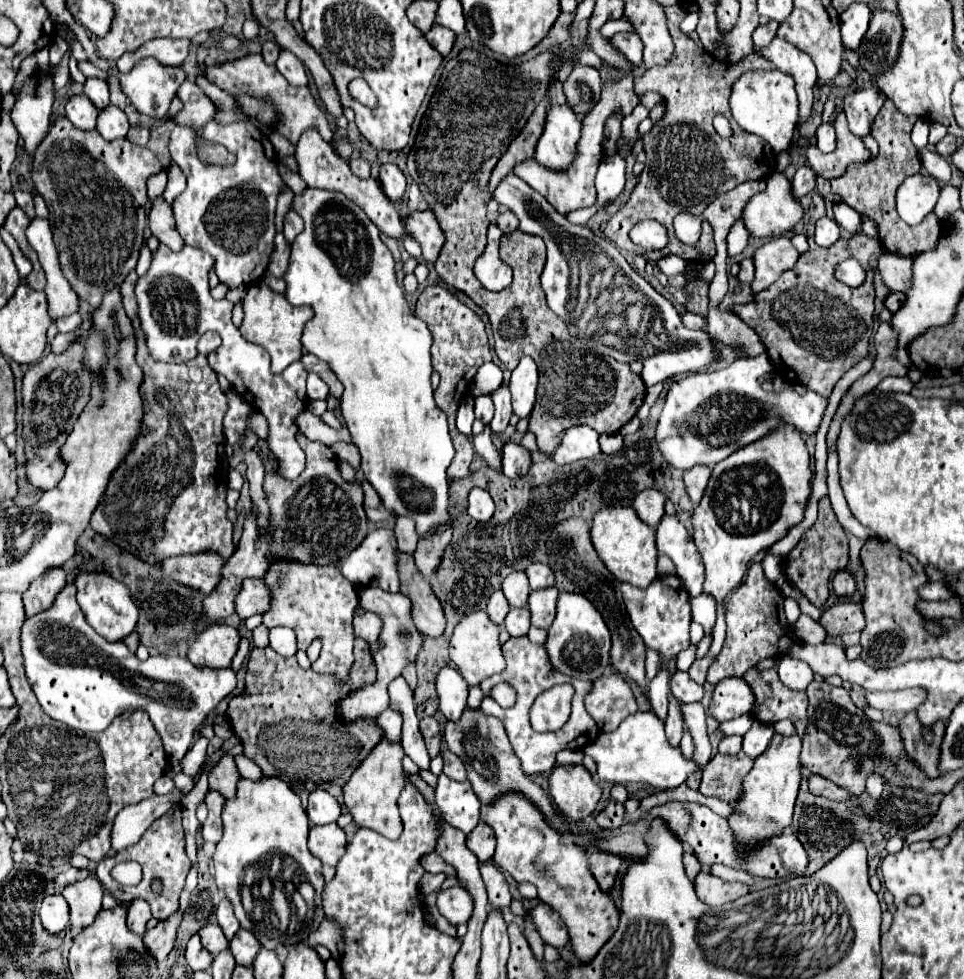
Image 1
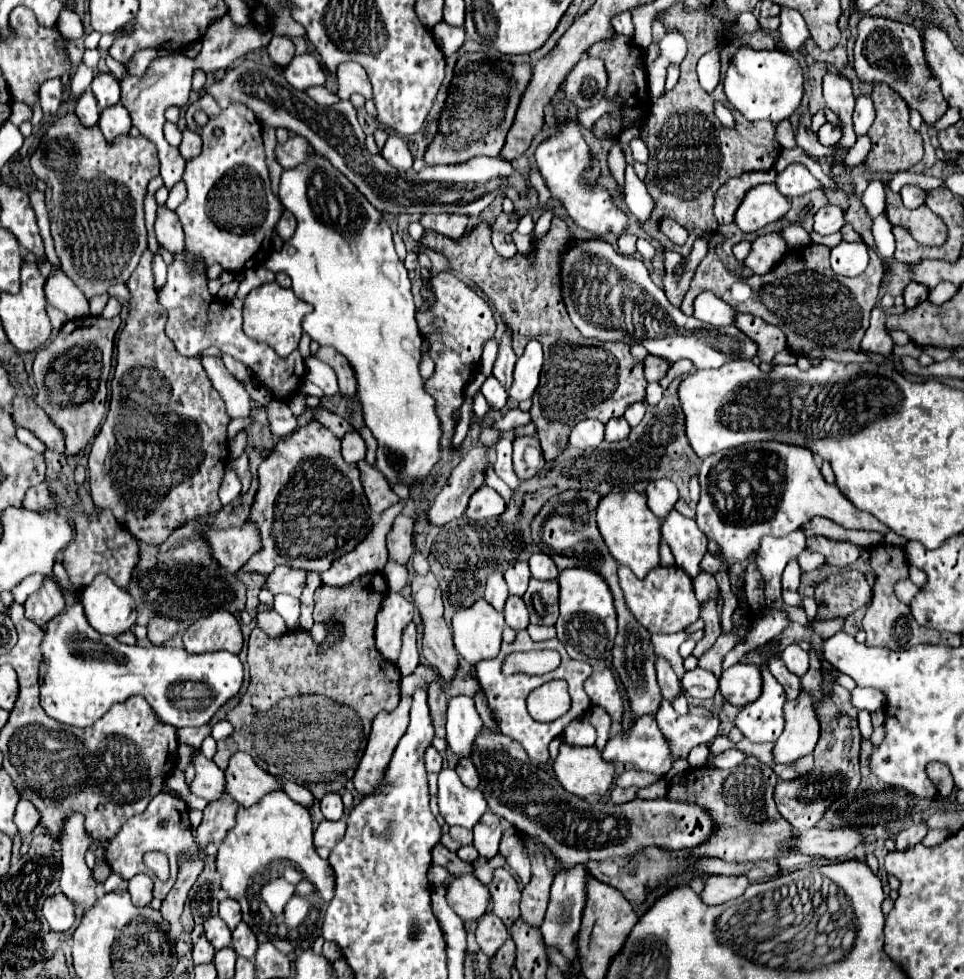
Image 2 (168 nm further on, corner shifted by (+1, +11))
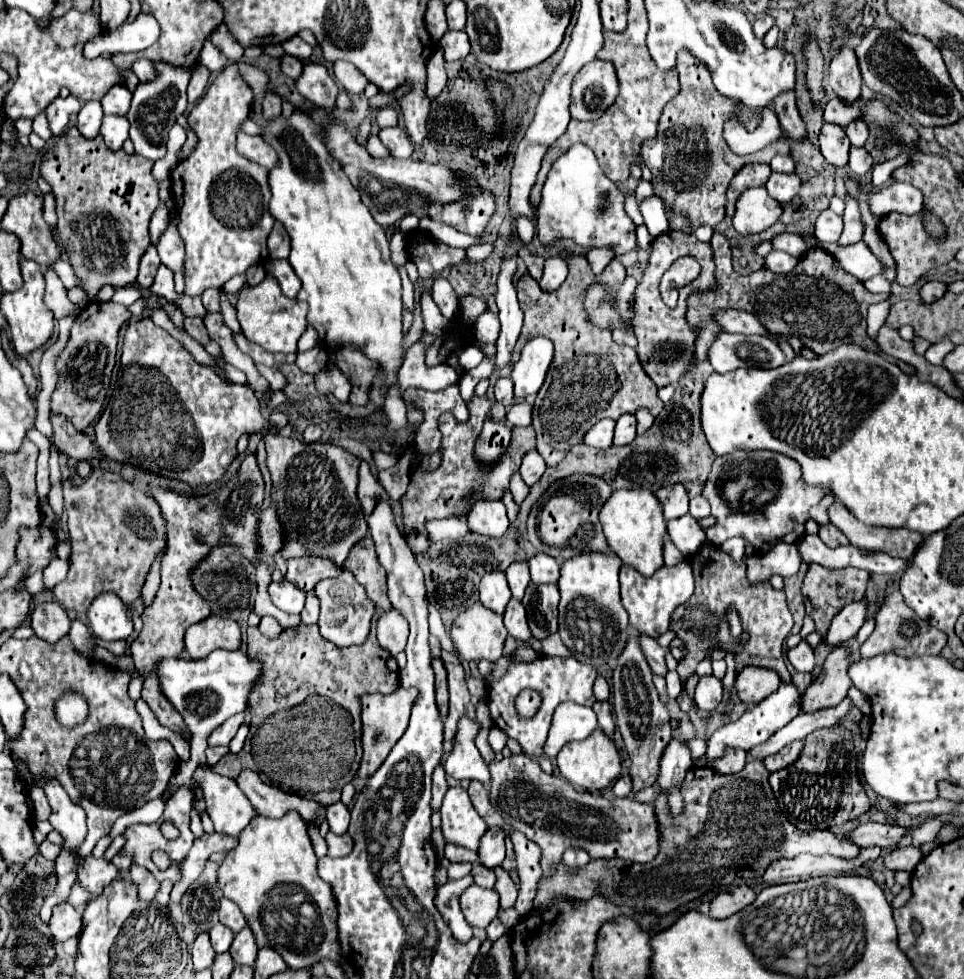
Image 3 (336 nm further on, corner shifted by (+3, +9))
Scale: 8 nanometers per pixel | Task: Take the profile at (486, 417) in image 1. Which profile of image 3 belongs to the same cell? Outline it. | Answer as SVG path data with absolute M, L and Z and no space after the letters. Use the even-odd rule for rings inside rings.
M499 378L495 384L495 400L509 406L513 402L513 382L511 378Z

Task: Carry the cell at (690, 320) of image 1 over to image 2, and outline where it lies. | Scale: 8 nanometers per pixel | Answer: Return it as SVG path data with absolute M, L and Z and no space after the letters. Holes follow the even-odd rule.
M701 292L695 298L695 318L699 318L701 322L713 324L713 326L727 326L733 324L733 316L735 310L725 304L723 300L719 300L715 294L711 292Z

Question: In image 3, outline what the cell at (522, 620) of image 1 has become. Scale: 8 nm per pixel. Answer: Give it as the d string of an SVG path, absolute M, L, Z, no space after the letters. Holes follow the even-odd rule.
M511 598L503 616L505 616L505 628L517 642L527 642L531 638L531 632L527 626L527 614L519 600Z

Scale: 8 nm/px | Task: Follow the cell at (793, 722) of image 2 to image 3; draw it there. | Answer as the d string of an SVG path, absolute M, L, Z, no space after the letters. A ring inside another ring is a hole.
M837 646L827 656L817 680L805 690L801 698L801 710L815 712L819 708L837 706L847 696L847 690L853 684L847 674L849 664L851 664L851 658L849 658L847 646Z

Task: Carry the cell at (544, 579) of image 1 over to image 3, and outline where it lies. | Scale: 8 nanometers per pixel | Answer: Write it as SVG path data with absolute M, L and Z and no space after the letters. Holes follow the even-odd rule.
M535 554L529 560L529 570L531 570L531 580L537 584L545 584L545 582L557 582L559 580L559 564L553 556L549 554Z

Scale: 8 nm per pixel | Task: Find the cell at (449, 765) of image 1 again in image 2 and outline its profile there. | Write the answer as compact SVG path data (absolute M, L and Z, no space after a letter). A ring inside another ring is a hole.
M459 758L455 772L459 774L459 778L463 780L465 786L469 786L469 788L477 788L477 784L479 784L479 776L477 776L477 770L475 770L475 766L473 766L473 762L471 762L469 758Z

